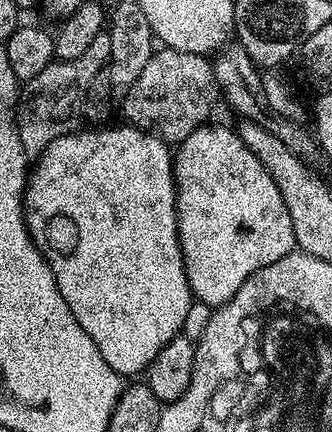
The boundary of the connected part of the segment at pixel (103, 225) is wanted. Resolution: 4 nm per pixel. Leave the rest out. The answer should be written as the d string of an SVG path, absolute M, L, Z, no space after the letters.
M127 122L121 125L121 128L96 126L88 130L92 132L72 130L59 136L57 140L51 140L48 149L41 156L35 157L33 164L36 165L33 168L31 165L24 190L24 221L30 238L36 244L38 251L44 255L44 261L50 266L62 290L62 298L66 298L74 318L78 318L78 326L82 326L82 330L86 330L90 338L94 338L94 346L98 346L98 354L106 358L106 366L110 366L110 370L114 370L122 378L128 378L135 372L143 373L158 354L158 350L162 350L162 346L166 346L174 337L183 333L186 310L190 310L194 297L184 269L184 251L180 248L180 231L176 228L176 179L172 173L173 149L150 132L134 128Z

